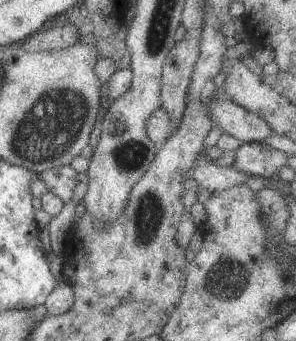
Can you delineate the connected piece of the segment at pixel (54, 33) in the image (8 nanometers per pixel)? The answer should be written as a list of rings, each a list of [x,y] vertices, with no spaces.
[[[63,24],[37,31],[24,41],[22,48],[28,52],[57,51],[78,42],[78,29],[73,24]]]

